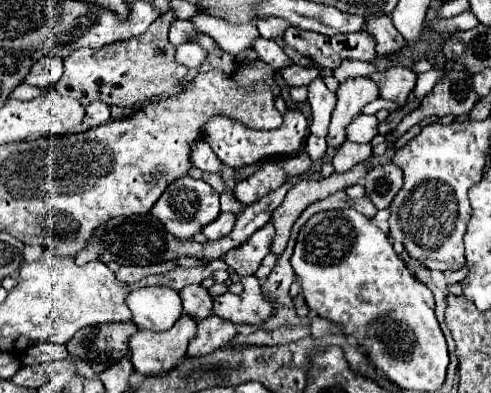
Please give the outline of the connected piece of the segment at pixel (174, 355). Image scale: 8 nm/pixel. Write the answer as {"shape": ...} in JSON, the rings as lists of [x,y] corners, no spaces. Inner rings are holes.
{"shape":[[[182,314],[172,328],[164,332],[138,330],[130,338],[130,360],[140,374],[158,376],[172,370],[186,354],[188,342],[196,336],[196,320]]]}

